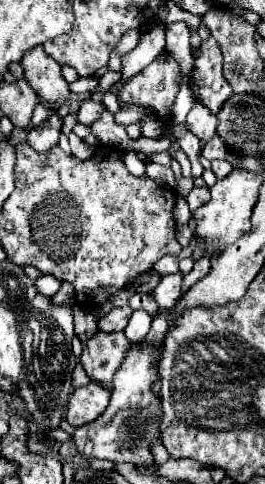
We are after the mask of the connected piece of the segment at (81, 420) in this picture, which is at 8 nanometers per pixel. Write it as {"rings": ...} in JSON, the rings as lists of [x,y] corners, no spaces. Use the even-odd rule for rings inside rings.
{"rings":[[[89,383],[85,387],[77,387],[69,399],[65,419],[73,427],[93,423],[107,409],[109,397],[111,397],[109,391],[99,383]]]}

